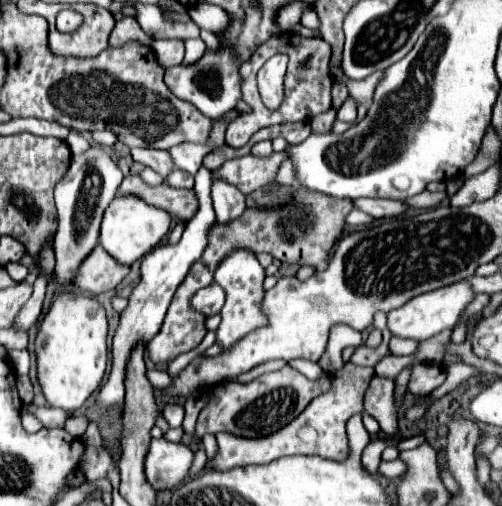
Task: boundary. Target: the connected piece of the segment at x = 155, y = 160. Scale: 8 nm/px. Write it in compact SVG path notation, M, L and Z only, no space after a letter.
M132 149L132 159L158 171L162 177L168 177L168 173L174 169L170 153L168 151L160 151L160 149Z

